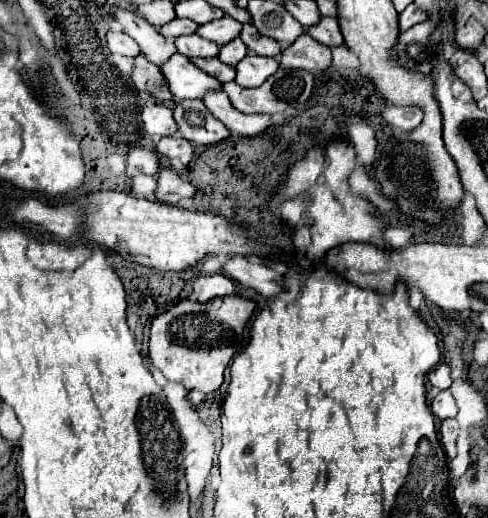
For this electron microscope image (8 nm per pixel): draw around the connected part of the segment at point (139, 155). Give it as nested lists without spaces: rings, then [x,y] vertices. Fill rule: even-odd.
[[[131,149],[127,153],[127,175],[129,177],[135,177],[135,175],[157,175],[161,169],[161,161],[157,157],[155,151],[149,151],[149,149]]]

